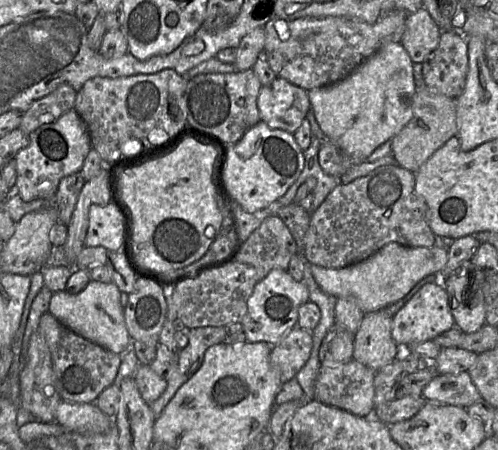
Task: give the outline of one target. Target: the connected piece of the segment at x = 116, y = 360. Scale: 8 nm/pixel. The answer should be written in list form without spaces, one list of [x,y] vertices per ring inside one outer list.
[[[49,312],[40,317],[38,331],[50,351],[57,390],[62,400],[77,404],[92,404],[114,383],[121,363],[120,355],[79,336]]]

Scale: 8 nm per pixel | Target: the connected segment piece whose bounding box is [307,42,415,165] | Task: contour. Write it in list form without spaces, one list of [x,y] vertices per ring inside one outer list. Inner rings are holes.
[[[389,42],[384,44],[380,49],[378,49],[374,54],[364,60],[353,72],[351,72],[347,77],[338,81],[336,83],[313,88],[308,92],[309,101],[311,104],[311,109],[315,115],[315,118],[325,136],[326,139],[330,140],[334,143],[339,150],[351,160],[352,165],[357,165],[364,162],[367,157],[380,145],[385,143],[388,140],[392,140],[392,138],[397,135],[402,128],[411,120],[413,117],[413,109],[411,100],[409,103],[405,103],[403,100],[403,96],[413,97],[415,94],[415,82],[413,75],[413,61],[411,60],[408,52],[405,50],[401,42]]]

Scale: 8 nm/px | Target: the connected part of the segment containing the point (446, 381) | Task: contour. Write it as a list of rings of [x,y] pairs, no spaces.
[[[468,371],[438,374],[424,387],[422,395],[426,400],[437,400],[464,408],[482,398]]]

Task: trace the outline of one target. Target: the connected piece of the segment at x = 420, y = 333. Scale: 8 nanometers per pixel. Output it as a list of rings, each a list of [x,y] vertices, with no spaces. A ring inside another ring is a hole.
[[[441,281],[424,284],[393,316],[392,337],[400,347],[412,343],[433,340],[441,333],[456,326],[451,313],[447,291]]]

